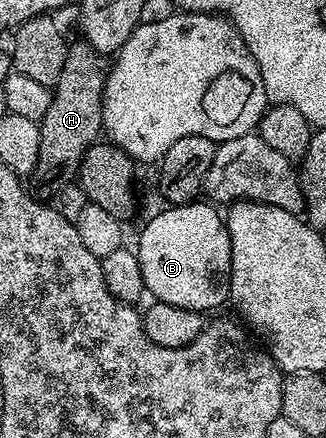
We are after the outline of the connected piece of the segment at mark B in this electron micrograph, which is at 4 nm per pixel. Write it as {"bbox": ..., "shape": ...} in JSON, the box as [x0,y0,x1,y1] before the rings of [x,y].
{"bbox":[135,202,231,314],"shape":[[[190,202],[162,207],[158,216],[153,216],[145,224],[141,237],[135,243],[135,251],[139,258],[139,266],[143,270],[145,291],[154,301],[183,306],[187,310],[195,310],[209,314],[212,308],[230,299],[229,275],[231,274],[231,238],[227,234],[227,226],[222,213],[212,203]]]}

